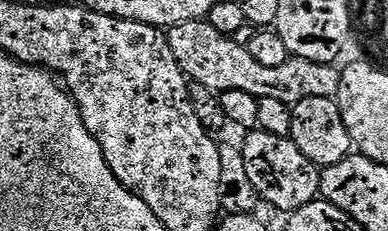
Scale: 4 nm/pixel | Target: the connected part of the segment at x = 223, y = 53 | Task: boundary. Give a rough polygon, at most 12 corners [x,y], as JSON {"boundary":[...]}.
{"boundary":[[208,20],[166,37],[195,85],[294,108],[336,98],[336,66],[289,57],[258,64]]}

